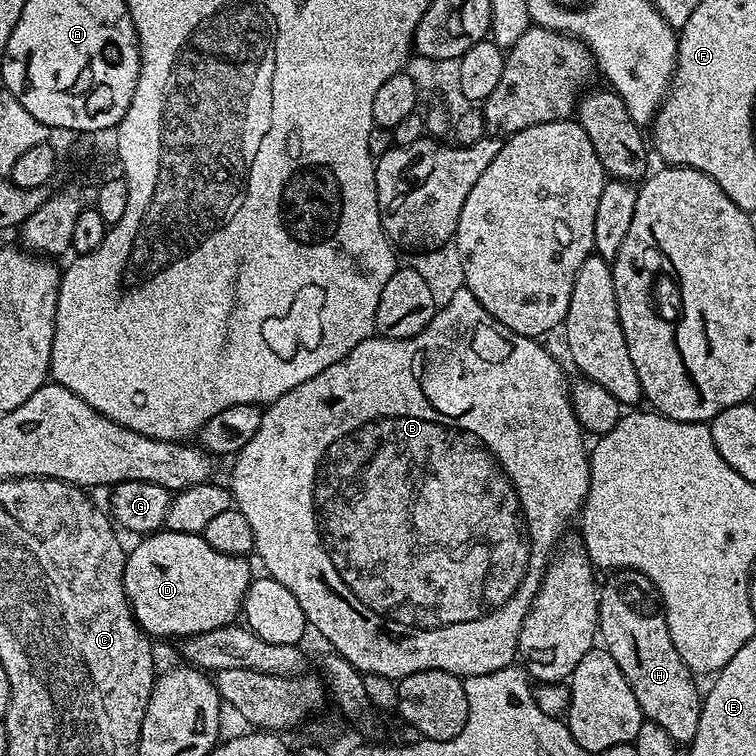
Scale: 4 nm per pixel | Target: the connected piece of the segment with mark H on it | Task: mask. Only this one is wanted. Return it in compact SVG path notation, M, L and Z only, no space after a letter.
M621 568L609 576L612 577L598 588L598 636L602 647L618 662L618 670L622 670L626 682L630 682L630 690L634 690L634 698L638 698L645 721L662 726L677 745L691 745L698 730L702 692L696 689L697 677L686 666L670 638L660 591L646 574L633 568Z

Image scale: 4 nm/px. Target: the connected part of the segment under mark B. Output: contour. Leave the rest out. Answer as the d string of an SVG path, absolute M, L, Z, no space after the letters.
M462 287L454 294L454 298L450 299L448 305L436 309L434 318L426 326L426 330L422 330L414 338L391 340L385 336L373 334L367 340L358 342L358 346L354 346L354 350L350 350L350 354L346 354L338 362L334 362L334 366L326 366L326 370L322 370L322 374L314 374L314 378L310 378L310 382L302 382L302 386L294 386L294 390L282 394L282 398L278 398L263 409L264 417L262 426L258 428L258 434L254 434L254 438L250 438L250 442L246 442L243 450L235 453L234 459L231 461L231 463L233 462L232 481L230 481L232 498L235 507L239 508L242 514L246 514L246 522L250 522L250 530L254 530L255 555L260 555L261 562L268 567L265 568L267 575L282 582L282 586L286 586L286 590L290 590L290 594L294 594L294 598L298 598L298 606L302 606L309 625L320 631L321 638L329 644L327 647L331 651L337 652L342 658L346 658L346 662L350 662L359 672L399 678L414 674L418 670L437 668L446 670L455 676L467 678L486 674L493 668L505 667L504 659L508 656L508 648L512 648L518 642L522 622L538 594L540 583L544 581L544 572L548 568L550 557L557 545L561 543L561 541L559 542L560 535L563 534L568 520L575 521L581 515L584 502L588 499L588 487L590 486L590 448L587 443L584 445L586 433L580 427L576 417L576 406L570 391L570 380L564 377L563 366L540 344L543 343L539 339L514 334L514 330L502 326L502 322L495 320L480 305L478 298L474 298L474 294L469 288Z

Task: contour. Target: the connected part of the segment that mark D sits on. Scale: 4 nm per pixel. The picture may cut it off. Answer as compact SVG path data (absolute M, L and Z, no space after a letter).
M161 530L137 539L124 561L124 589L132 603L132 613L140 629L149 637L176 636L183 638L202 634L206 630L218 630L233 623L241 615L244 596L252 585L254 571L243 556L231 556L214 550L200 534L182 534Z

